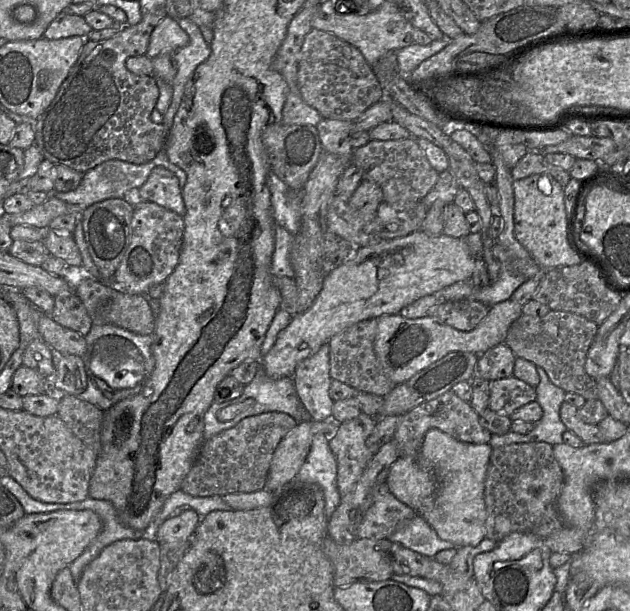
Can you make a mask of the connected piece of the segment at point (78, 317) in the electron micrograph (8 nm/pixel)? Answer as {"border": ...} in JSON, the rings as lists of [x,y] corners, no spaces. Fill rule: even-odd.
{"border":[[[75,294],[54,297],[54,308],[49,316],[59,325],[76,331],[83,337],[93,325],[85,306]]]}

